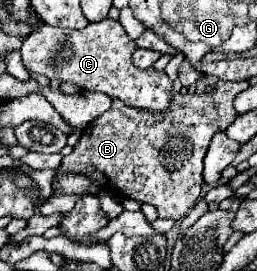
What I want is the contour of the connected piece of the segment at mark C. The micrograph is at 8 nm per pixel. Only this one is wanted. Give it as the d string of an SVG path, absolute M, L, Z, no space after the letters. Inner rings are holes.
M108 17L98 23L88 23L88 27L80 31L42 25L36 33L28 35L22 41L20 53L24 67L32 73L46 75L48 79L58 77L60 81L76 83L84 91L100 91L110 97L118 97L120 101L136 109L164 113L170 107L172 81L164 71L134 67L132 63L134 47L136 43L126 35L124 27ZM162 99L168 99L164 101L164 109Z

